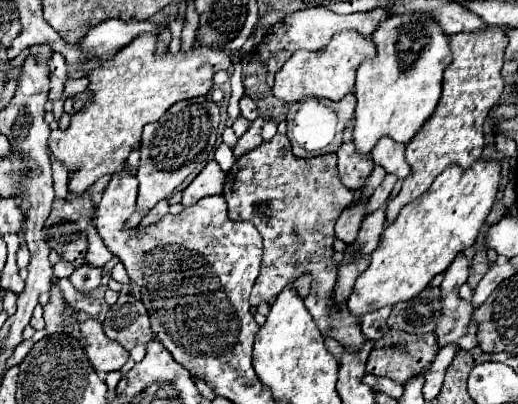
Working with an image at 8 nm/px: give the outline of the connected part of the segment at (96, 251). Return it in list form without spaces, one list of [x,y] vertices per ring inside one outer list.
[[[88,225],[88,255],[86,261],[92,267],[104,267],[108,261],[112,261],[114,255],[108,251],[108,247],[100,241],[100,235],[96,233],[94,225]]]

